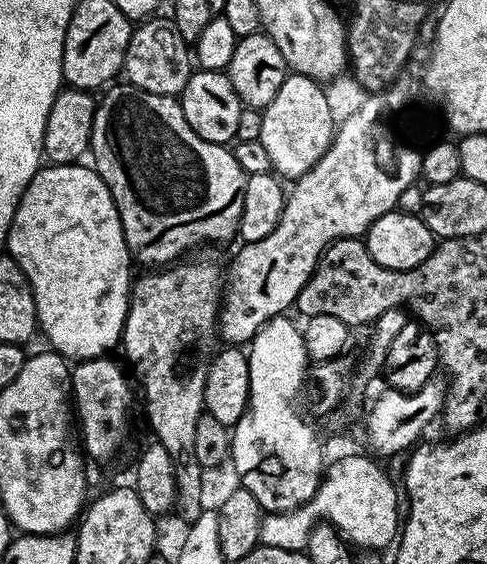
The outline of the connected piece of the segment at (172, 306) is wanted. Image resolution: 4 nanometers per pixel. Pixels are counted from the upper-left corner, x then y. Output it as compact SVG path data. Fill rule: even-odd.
M208 258L202 259L201 262L187 262L188 261L185 261L183 264L173 265L171 268L160 268L155 272L144 272L144 275L142 275L141 278L139 275L139 277L135 279L134 285L130 290L130 301L128 304L128 315L130 315L130 320L124 321L123 334L130 334L130 336L134 336L134 340L138 340L140 344L146 344L146 346L144 346L146 350L150 348L148 344L152 344L148 356L144 356L142 362L134 363L134 372L140 377L141 384L144 385L144 410L148 413L148 422L152 425L153 432L156 433L153 434L155 441L160 442L162 448L166 448L166 453L170 456L170 460L174 460L174 484L176 485L176 505L174 507L174 514L177 514L182 521L186 522L185 524L192 524L198 520L202 511L199 500L201 499L202 476L205 470L204 467L198 464L198 455L194 453L194 431L198 424L198 420L200 419L200 415L205 413L204 381L208 375L208 363L211 362L214 357L212 345L214 345L215 342L218 342L217 335L214 331L218 326L218 315L222 305L222 270L220 274L219 268Z

